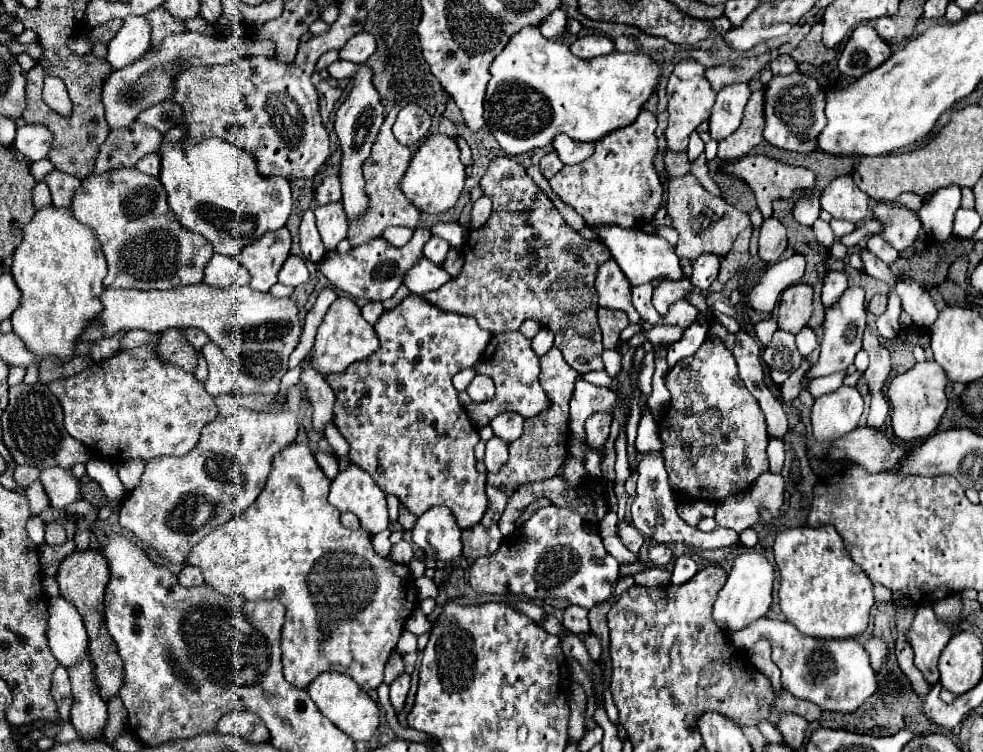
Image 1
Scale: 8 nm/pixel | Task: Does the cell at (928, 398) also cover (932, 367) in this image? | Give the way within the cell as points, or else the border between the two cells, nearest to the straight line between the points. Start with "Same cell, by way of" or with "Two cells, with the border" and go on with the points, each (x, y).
Same cell, by way of (930, 384)

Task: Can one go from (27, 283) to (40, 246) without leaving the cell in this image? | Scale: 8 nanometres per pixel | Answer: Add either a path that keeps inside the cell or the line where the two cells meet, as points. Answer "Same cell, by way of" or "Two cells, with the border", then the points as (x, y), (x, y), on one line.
Same cell, by way of (26, 278)

